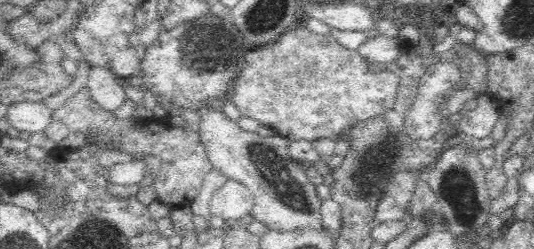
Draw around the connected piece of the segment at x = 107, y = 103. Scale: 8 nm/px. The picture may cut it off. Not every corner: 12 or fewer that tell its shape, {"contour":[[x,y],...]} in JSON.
{"contour":[[92,67],[86,88],[104,111],[127,99],[124,87],[106,68]]}

